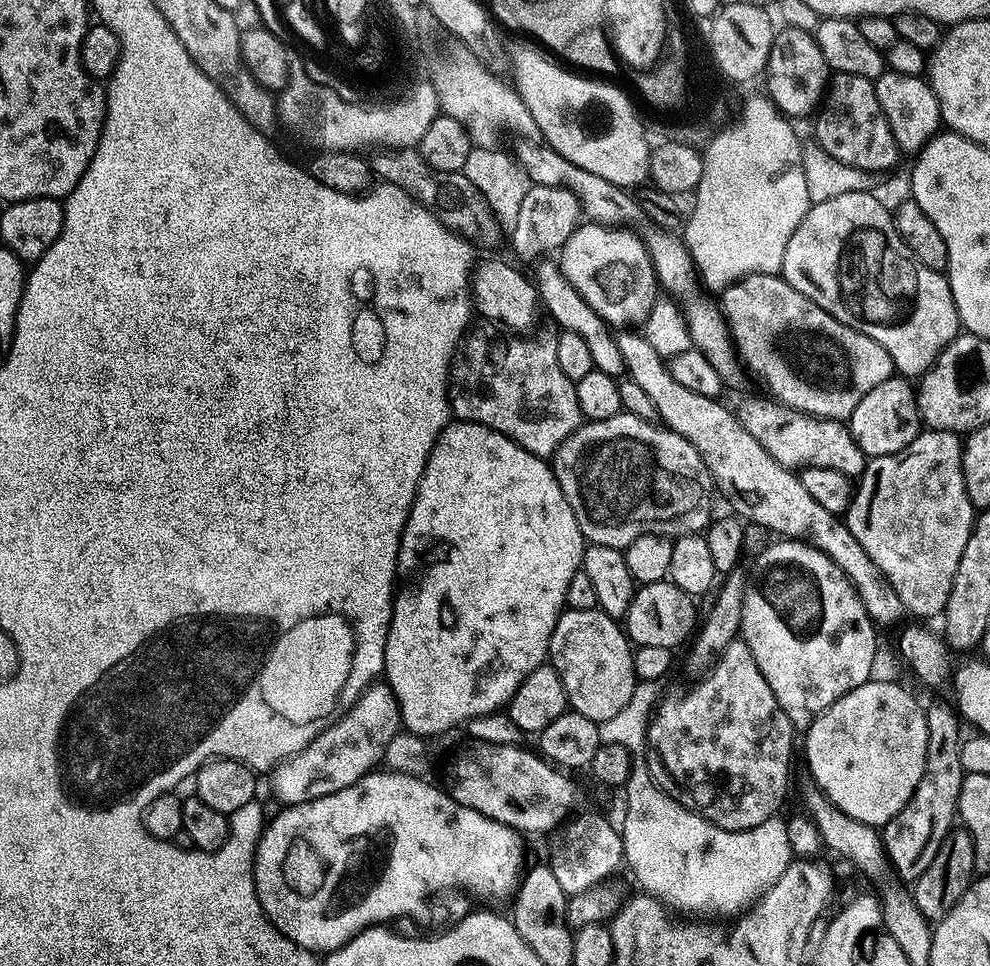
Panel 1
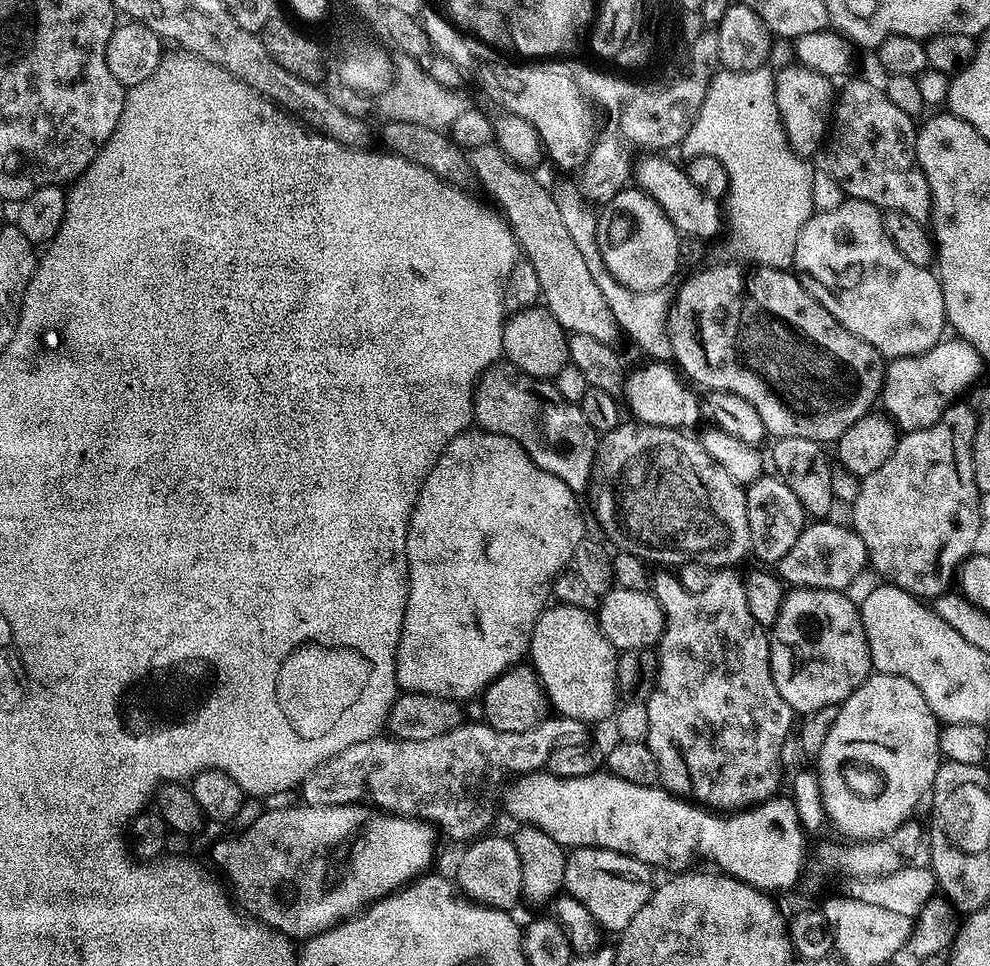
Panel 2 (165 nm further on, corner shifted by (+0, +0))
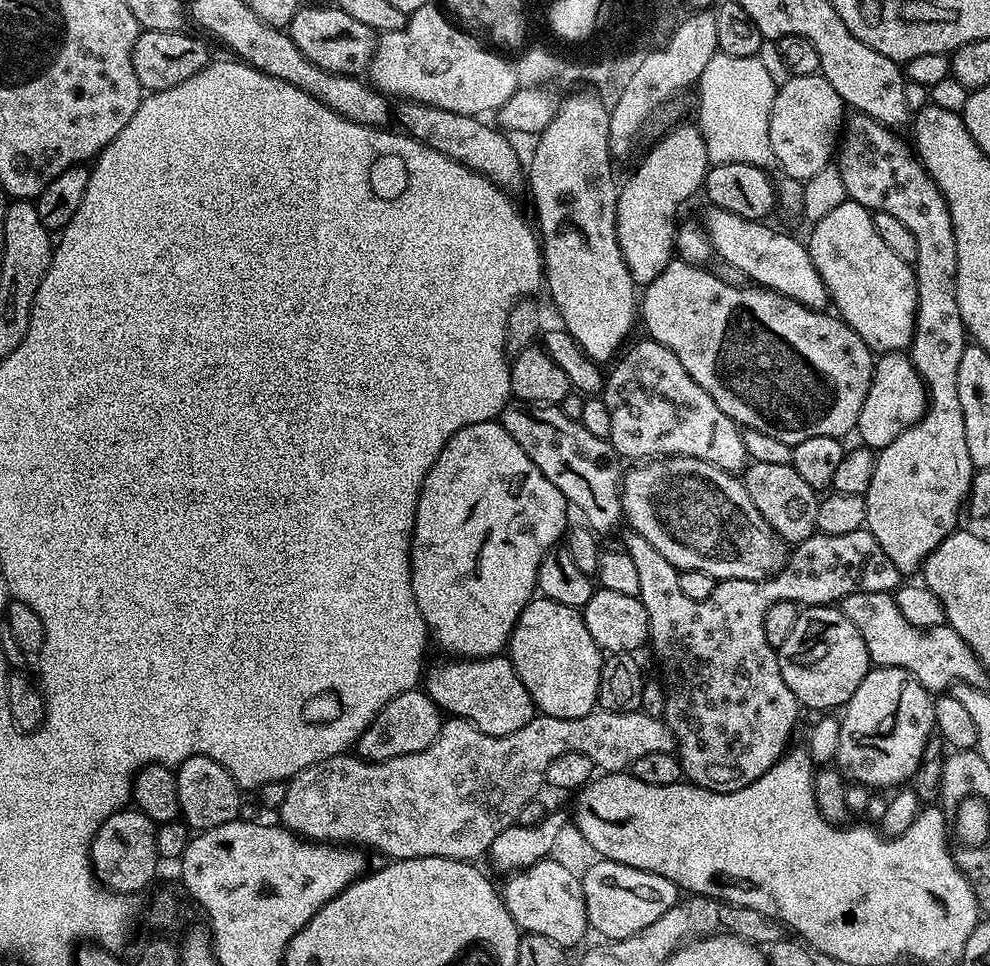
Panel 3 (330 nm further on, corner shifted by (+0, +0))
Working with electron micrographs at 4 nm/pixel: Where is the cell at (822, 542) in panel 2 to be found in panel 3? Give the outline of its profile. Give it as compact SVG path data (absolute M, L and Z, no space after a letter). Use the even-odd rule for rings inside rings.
M867 527L846 534L826 534L816 530L789 551L781 572L765 580L721 580L714 594L695 601L678 590L680 572L673 564L666 562L666 558L662 558L662 554L642 538L642 534L631 530L625 533L622 551L630 554L637 570L639 597L642 606L646 606L650 648L656 651L656 660L664 675L662 719L676 739L674 751L680 758L684 775L691 783L711 792L742 790L779 762L789 747L792 727L802 713L802 706L794 698L790 686L786 686L786 678L782 678L777 649L766 642L766 610L778 601L789 600L801 606L832 606L845 596L859 592L892 594L902 583L902 573L894 562L890 562L886 550L878 546L878 538L874 538Z

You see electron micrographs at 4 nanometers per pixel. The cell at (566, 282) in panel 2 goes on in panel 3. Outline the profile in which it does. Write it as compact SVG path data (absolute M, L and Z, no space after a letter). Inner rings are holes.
M401 99L395 105L394 120L407 135L446 154L446 158L482 174L499 188L513 190L512 188L518 187L519 184L521 187L525 179L526 172L522 167L522 160L520 164L520 156L516 153L515 146L508 141L511 139L499 127L491 123L483 124L485 121L481 117L463 116L454 110L442 110L438 106L430 106L417 100Z

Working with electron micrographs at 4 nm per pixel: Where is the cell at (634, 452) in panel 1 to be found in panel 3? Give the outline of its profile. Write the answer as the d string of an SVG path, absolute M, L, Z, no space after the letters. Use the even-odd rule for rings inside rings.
M662 456L649 458L625 471L620 486L620 511L627 527L642 534L666 562L678 570L706 570L721 580L765 580L781 572L788 560L789 545L771 528L754 506L739 475L724 472L702 458Z

